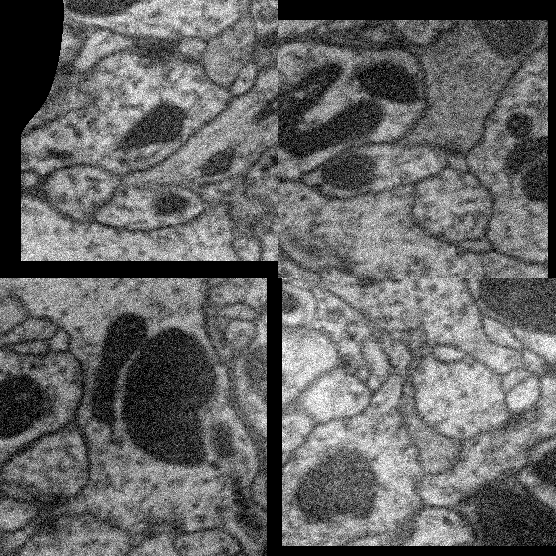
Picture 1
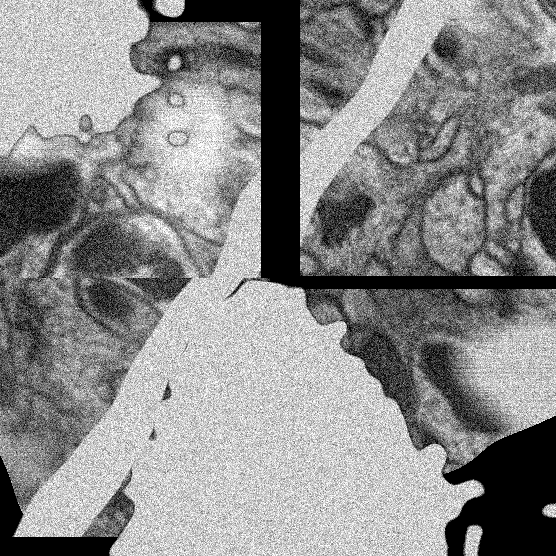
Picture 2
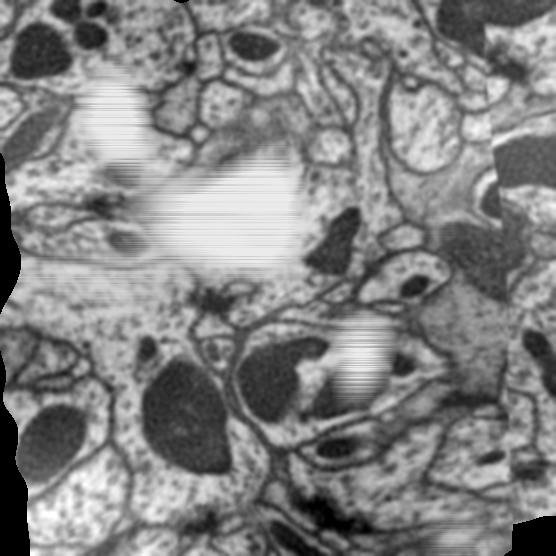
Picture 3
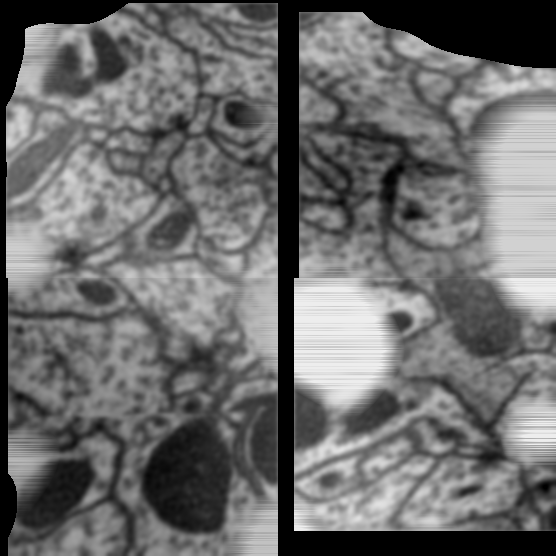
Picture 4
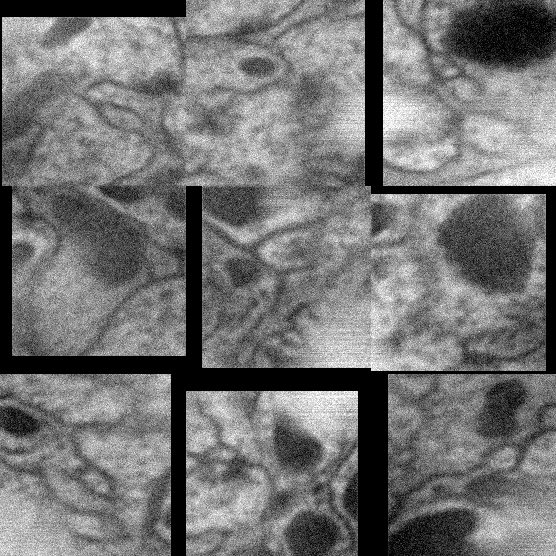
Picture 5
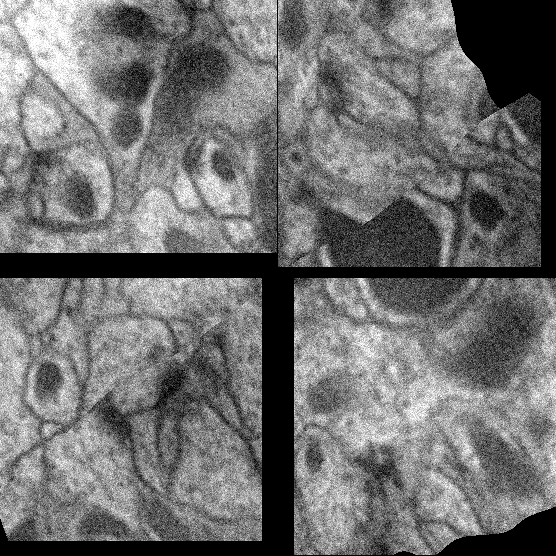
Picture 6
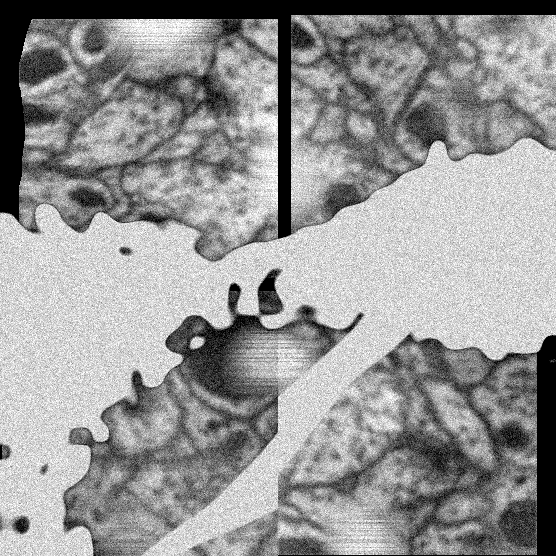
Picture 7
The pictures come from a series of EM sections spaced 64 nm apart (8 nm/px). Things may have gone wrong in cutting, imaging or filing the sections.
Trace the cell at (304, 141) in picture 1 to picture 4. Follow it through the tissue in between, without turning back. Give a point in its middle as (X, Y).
(306, 411)

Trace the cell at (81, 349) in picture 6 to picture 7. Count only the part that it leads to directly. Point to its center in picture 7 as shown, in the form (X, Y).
(328, 78)

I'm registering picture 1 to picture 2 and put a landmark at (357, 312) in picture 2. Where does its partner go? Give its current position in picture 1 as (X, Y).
(445, 495)

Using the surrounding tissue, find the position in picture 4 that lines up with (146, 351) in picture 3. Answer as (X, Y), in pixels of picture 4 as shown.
(117, 410)

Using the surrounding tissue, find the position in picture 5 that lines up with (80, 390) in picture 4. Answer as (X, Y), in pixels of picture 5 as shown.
(228, 142)

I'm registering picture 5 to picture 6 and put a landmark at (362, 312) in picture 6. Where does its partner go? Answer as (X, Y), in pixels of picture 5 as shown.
(407, 504)

